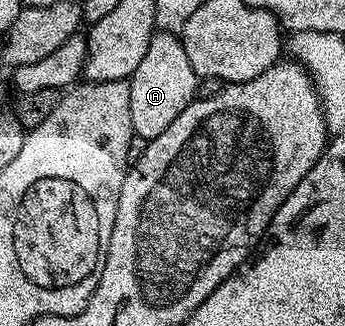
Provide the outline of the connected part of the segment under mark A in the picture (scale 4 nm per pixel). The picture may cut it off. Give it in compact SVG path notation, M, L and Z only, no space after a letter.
M156 32L148 44L148 52L144 52L144 60L136 68L136 72L130 75L128 81L130 84L130 107L132 108L132 128L135 134L151 139L160 136L184 108L193 102L196 97L196 84L199 77L197 72L188 64L188 52L184 52L184 44L177 33Z

